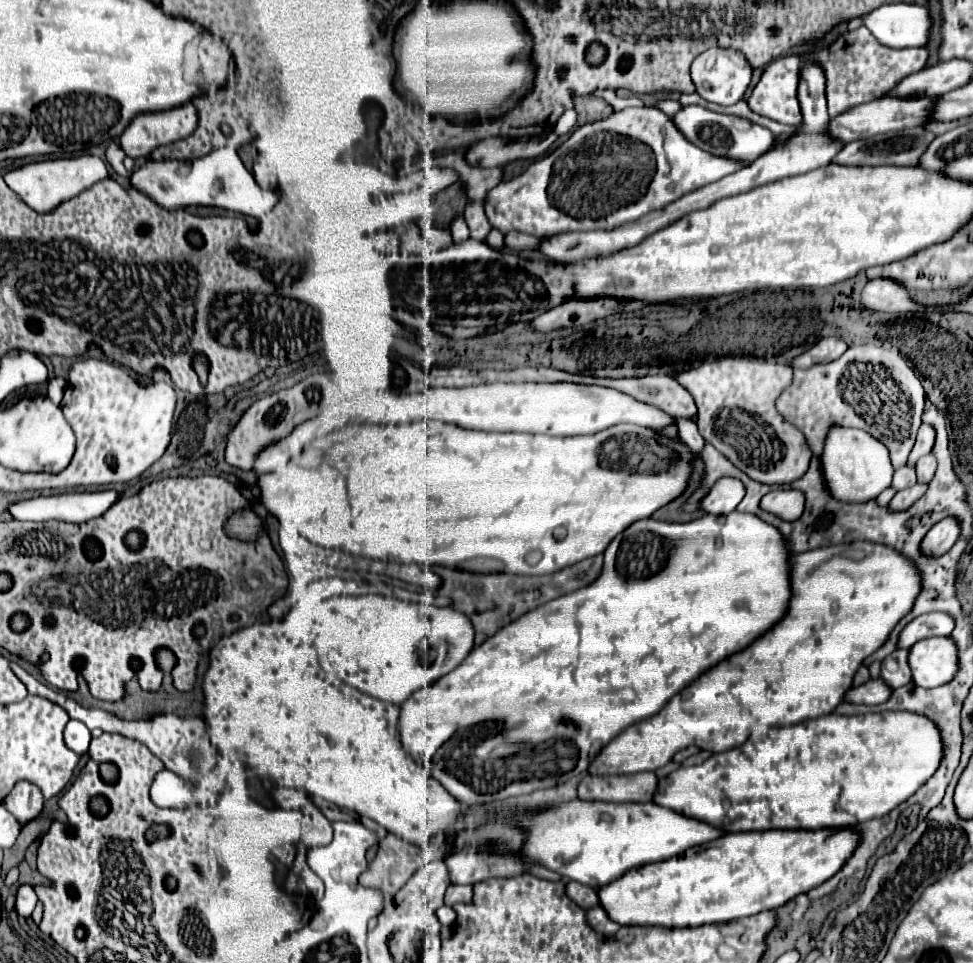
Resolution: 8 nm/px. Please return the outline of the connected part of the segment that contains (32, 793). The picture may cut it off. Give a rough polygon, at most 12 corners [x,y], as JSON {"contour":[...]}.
{"contour":[[18,782],[4,798],[6,810],[26,826],[44,798],[32,782]]}

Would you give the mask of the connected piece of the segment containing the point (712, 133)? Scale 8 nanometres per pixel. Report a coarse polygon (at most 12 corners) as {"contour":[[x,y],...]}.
{"contour":[[684,106],[674,124],[698,148],[750,166],[776,136],[746,118]]}

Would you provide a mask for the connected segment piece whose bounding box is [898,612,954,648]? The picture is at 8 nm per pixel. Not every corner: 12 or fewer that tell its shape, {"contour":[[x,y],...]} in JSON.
{"contour":[[942,612],[914,618],[900,634],[900,648],[932,636],[950,636],[954,618]]}

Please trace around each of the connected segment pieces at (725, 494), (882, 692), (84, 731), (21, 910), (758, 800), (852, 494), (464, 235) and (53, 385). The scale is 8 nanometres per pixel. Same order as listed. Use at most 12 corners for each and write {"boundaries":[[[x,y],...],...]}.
{"boundaries":[[[722,478],[722,514],[736,510],[746,488],[736,478]],[[886,682],[852,688],[846,700],[854,704],[884,704],[894,690]],[[70,720],[64,740],[74,752],[86,754],[90,730],[80,720]],[[24,884],[16,894],[16,912],[28,918],[38,896]],[[924,714],[804,720],[660,778],[726,832],[848,828],[934,776]],[[832,428],[822,472],[834,498],[866,502],[890,486],[890,452]],[[460,214],[452,220],[452,238],[468,240],[470,230],[466,218]],[[52,378],[48,382],[48,398],[62,402],[66,380]]]}

